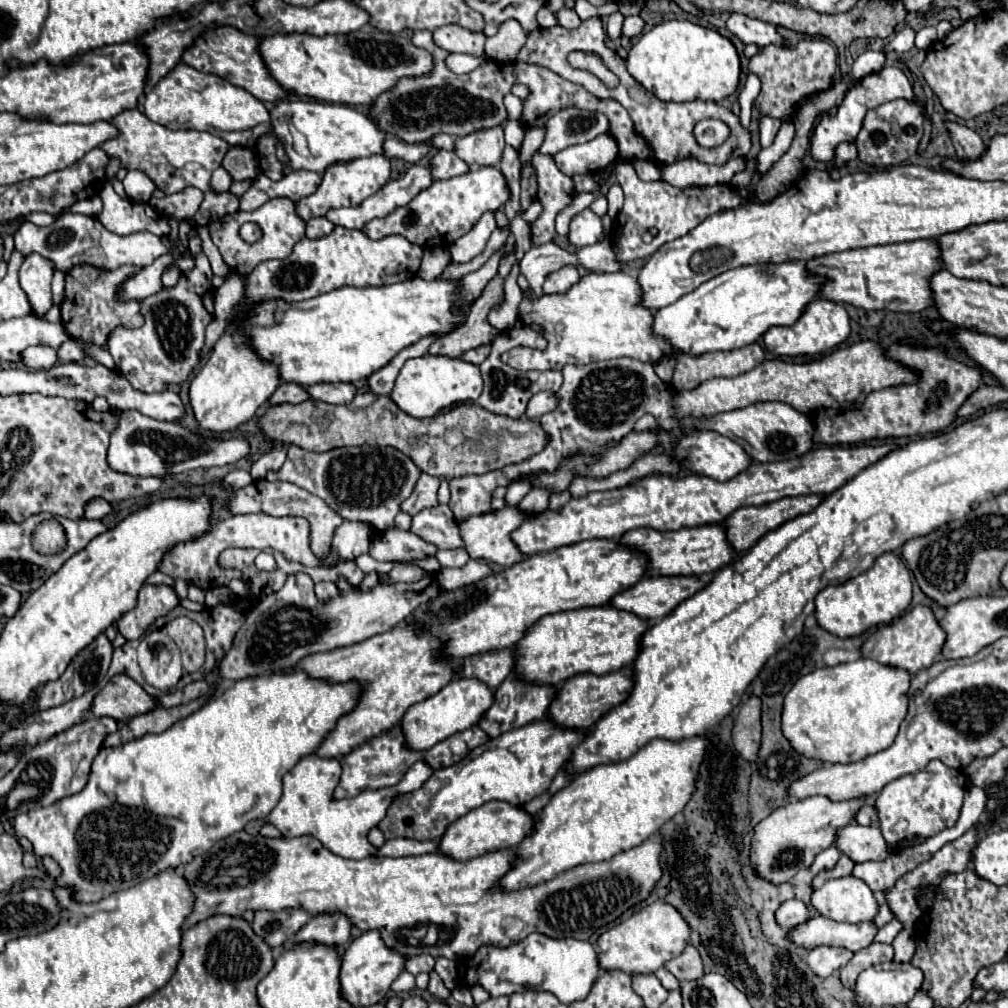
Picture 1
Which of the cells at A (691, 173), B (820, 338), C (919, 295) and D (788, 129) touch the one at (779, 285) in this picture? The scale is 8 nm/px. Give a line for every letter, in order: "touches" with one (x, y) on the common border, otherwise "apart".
A: apart
B: touches (793, 323)
C: touches (817, 273)
D: apart

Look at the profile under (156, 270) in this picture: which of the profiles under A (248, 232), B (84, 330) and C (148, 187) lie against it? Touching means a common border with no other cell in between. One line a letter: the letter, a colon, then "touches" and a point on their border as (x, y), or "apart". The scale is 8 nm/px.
A: apart
B: touches (122, 284)
C: apart

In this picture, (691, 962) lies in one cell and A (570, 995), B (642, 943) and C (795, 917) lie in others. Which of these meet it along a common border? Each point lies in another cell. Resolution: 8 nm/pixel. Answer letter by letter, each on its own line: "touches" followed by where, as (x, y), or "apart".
A: apart
B: touches (677, 955)
C: apart

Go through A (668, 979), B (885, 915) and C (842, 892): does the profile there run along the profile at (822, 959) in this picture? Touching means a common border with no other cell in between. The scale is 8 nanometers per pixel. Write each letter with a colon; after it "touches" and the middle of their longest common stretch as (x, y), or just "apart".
A: apart
B: apart
C: apart

